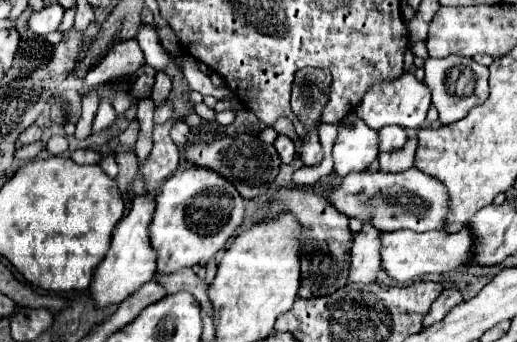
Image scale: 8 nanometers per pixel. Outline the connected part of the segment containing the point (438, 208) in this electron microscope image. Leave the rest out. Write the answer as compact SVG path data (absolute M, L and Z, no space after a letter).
M408 168L404 172L382 172L382 170L362 170L350 172L334 186L328 194L328 202L348 218L358 218L368 222L376 230L392 232L400 228L410 228L416 232L422 230L442 230L446 218L446 188L436 178L422 174L418 168Z

